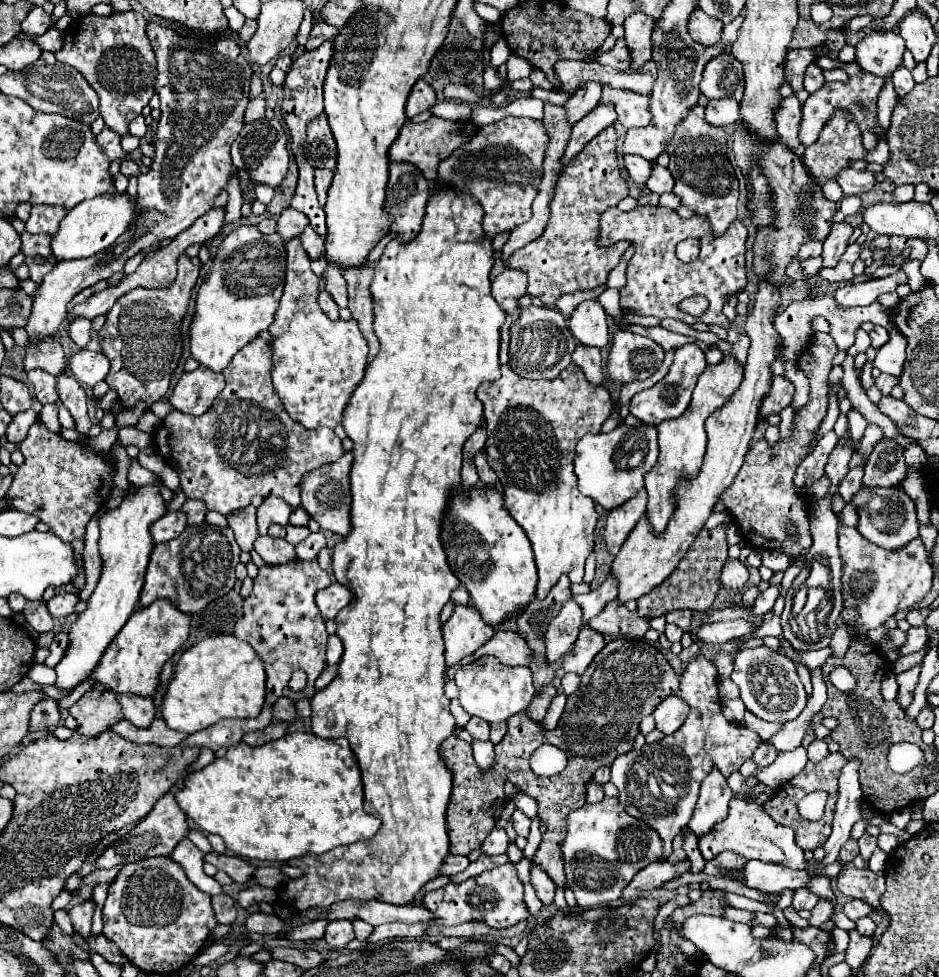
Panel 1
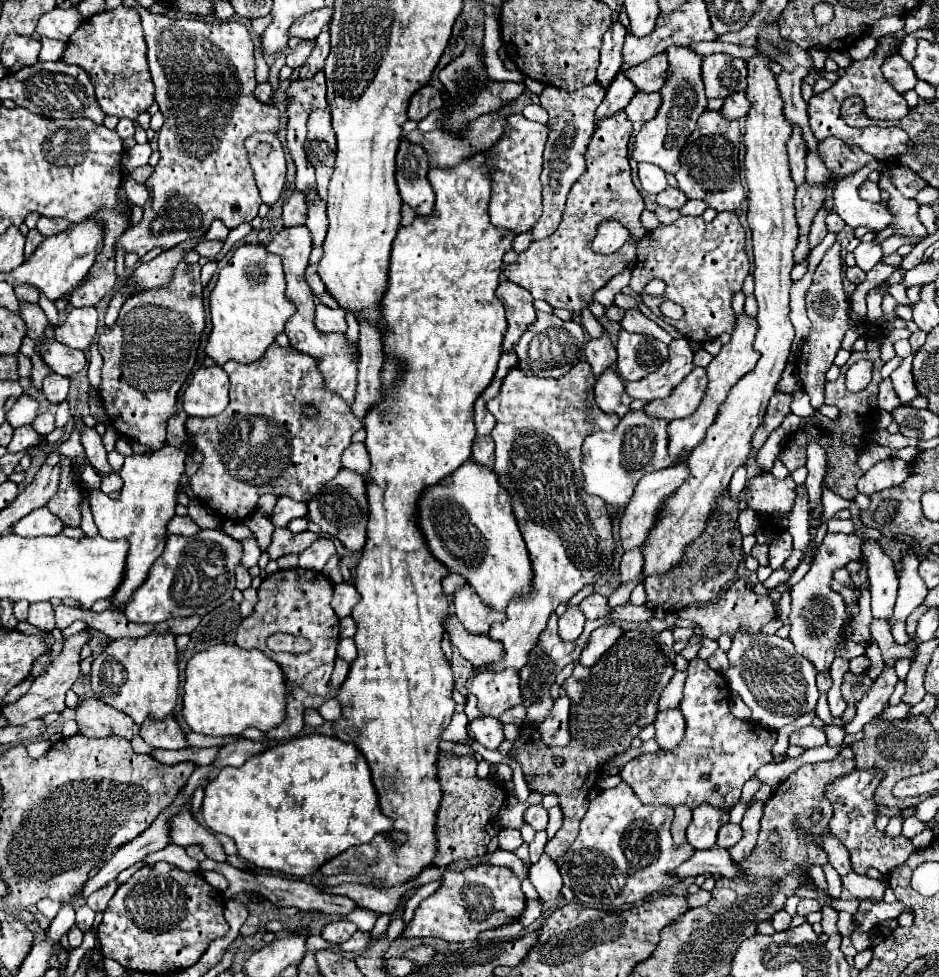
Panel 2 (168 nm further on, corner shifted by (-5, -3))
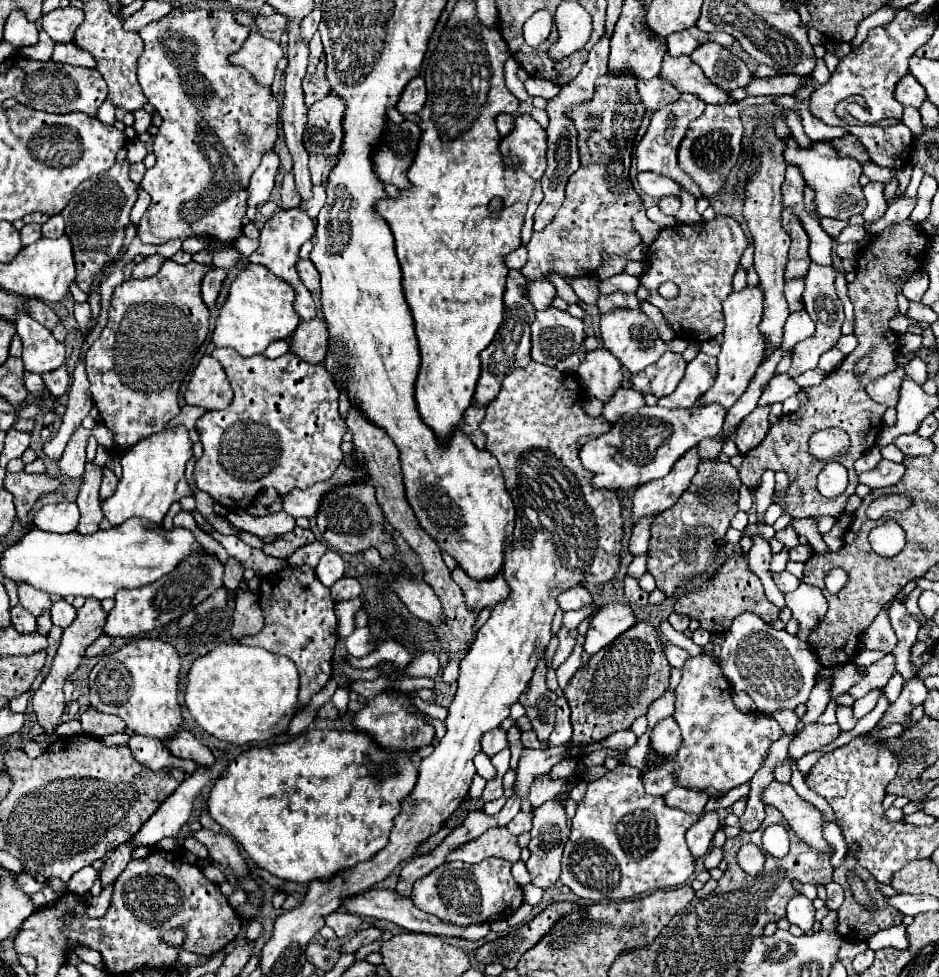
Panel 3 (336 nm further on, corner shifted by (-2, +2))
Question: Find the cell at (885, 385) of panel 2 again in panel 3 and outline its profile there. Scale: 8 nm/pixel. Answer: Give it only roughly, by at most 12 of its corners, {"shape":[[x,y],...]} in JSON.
{"shape":[[897,368],[867,386],[873,400],[895,408],[905,378]]}

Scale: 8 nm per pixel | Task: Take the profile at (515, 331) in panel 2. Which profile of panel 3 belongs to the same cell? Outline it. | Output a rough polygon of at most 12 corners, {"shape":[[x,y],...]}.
{"shape":[[529,282],[529,300],[549,308],[557,292],[551,282]]}

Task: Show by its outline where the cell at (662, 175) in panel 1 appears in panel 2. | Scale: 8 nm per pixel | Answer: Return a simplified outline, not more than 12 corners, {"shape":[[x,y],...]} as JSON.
{"shape":[[676,187],[656,195],[658,205],[680,209],[686,195]]}

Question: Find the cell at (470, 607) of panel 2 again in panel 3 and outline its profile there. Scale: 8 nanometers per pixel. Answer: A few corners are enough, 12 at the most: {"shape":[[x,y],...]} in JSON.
{"shape":[[463,568],[451,572],[469,608],[495,606],[509,596],[503,572],[473,580]]}

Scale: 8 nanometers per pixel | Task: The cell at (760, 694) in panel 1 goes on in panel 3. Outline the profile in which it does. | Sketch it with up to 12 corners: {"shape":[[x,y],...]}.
{"shape":[[739,614],[719,664],[763,714],[805,704],[807,642]]}

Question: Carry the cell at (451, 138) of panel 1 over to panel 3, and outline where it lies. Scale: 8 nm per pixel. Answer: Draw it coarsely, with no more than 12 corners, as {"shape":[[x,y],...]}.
{"shape":[[501,114],[497,128],[503,138],[513,130],[515,116]]}

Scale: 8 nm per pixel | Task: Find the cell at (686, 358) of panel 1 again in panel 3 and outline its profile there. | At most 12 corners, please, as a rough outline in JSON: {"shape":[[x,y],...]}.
{"shape":[[699,352],[663,408],[693,408],[713,386],[717,360]]}

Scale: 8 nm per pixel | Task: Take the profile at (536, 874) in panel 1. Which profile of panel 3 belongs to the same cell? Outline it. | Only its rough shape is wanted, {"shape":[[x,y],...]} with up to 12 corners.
{"shape":[[535,808],[527,870],[539,888],[559,880],[567,812]]}

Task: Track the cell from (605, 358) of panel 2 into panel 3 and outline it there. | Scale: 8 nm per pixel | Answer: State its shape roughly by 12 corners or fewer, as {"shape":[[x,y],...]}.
{"shape":[[605,348],[585,354],[577,378],[607,404],[623,382],[621,362]]}

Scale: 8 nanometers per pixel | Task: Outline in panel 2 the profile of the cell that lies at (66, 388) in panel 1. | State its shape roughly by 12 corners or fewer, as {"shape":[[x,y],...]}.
{"shape":[[74,413],[74,429],[80,431],[90,465],[108,475],[106,449],[94,427],[84,425]]}

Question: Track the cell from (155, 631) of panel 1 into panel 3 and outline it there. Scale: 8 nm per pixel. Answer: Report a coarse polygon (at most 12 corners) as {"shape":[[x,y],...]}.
{"shape":[[155,638],[99,658],[91,706],[165,746],[181,660]]}

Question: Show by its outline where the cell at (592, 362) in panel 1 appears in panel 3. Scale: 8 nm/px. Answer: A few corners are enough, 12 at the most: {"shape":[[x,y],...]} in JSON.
{"shape":[[619,388],[603,408],[603,418],[615,424],[623,414],[645,406],[641,392]]}

